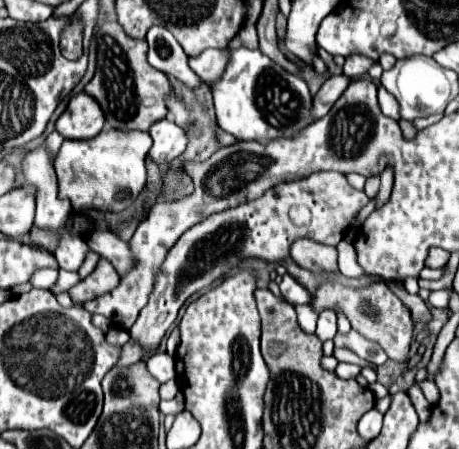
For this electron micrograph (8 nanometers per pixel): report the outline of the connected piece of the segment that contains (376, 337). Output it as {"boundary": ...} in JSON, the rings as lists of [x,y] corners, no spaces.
{"boundary":[[[383,279],[371,281],[365,287],[349,287],[337,281],[325,281],[323,285],[319,285],[315,289],[311,307],[315,313],[321,313],[325,309],[331,311],[341,311],[351,327],[361,333],[365,339],[379,343],[385,353],[389,355],[389,359],[393,361],[405,361],[407,359],[407,351],[409,351],[409,343],[413,337],[413,321],[411,321],[411,313],[405,311],[403,303],[397,299],[397,295],[385,285]]]}

